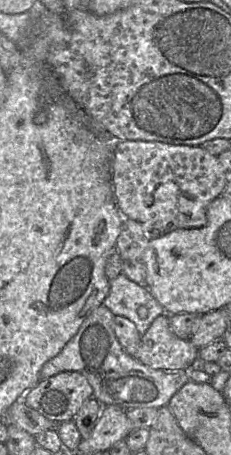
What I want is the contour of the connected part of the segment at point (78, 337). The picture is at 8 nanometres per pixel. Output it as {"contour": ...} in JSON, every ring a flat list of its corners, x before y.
{"contour":[[104,305,94,309,83,321,78,332,62,351,47,361,40,372,47,379,60,372,77,371,84,375,93,388,93,397,103,406,117,405,124,410,134,408,161,408,189,380,189,371,150,368,122,347,114,332,115,315]]}

